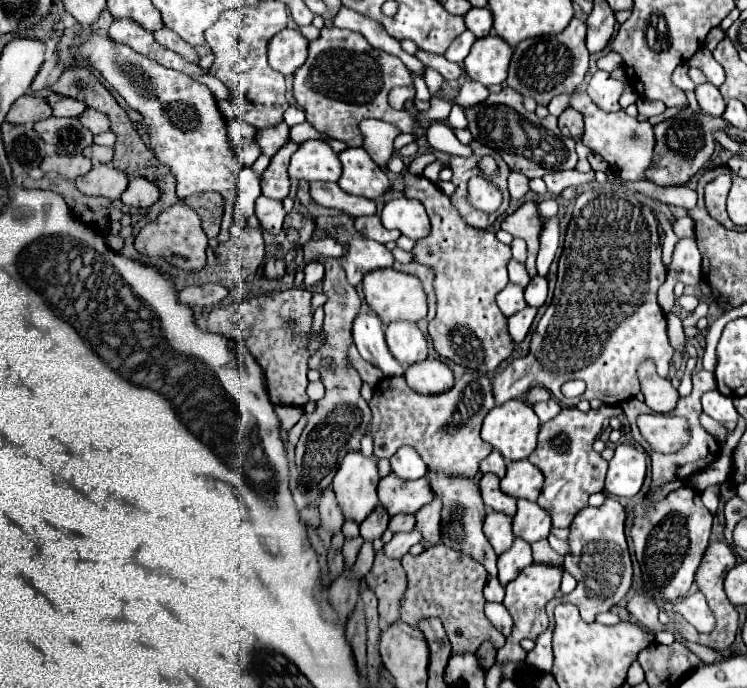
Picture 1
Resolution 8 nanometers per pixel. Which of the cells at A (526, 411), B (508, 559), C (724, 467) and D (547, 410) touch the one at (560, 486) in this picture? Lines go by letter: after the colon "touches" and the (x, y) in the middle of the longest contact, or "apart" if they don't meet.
A: touches (537, 440)
B: apart
C: apart
D: touches (553, 417)

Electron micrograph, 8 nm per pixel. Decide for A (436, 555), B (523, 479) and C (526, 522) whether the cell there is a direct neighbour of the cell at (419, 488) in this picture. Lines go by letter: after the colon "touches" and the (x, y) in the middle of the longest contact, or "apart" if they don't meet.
A: apart
B: apart
C: apart

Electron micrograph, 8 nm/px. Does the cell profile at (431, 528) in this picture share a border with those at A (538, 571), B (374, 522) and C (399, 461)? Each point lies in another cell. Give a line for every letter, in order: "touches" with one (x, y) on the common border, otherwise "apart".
A: apart
B: apart
C: apart

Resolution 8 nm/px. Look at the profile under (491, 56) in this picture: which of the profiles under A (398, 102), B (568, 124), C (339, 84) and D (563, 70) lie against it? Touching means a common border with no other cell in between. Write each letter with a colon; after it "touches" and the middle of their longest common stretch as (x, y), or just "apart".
A: apart
B: apart
C: apart
D: touches (509, 64)

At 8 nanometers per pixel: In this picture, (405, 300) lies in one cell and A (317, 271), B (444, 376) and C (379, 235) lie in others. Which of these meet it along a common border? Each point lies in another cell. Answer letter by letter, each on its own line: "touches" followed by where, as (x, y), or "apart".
A: apart
B: apart
C: apart

